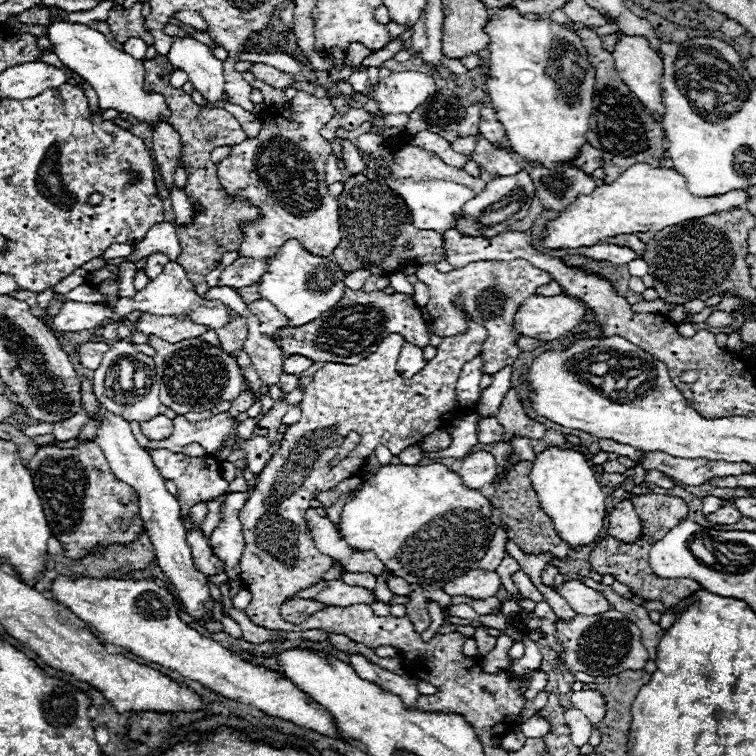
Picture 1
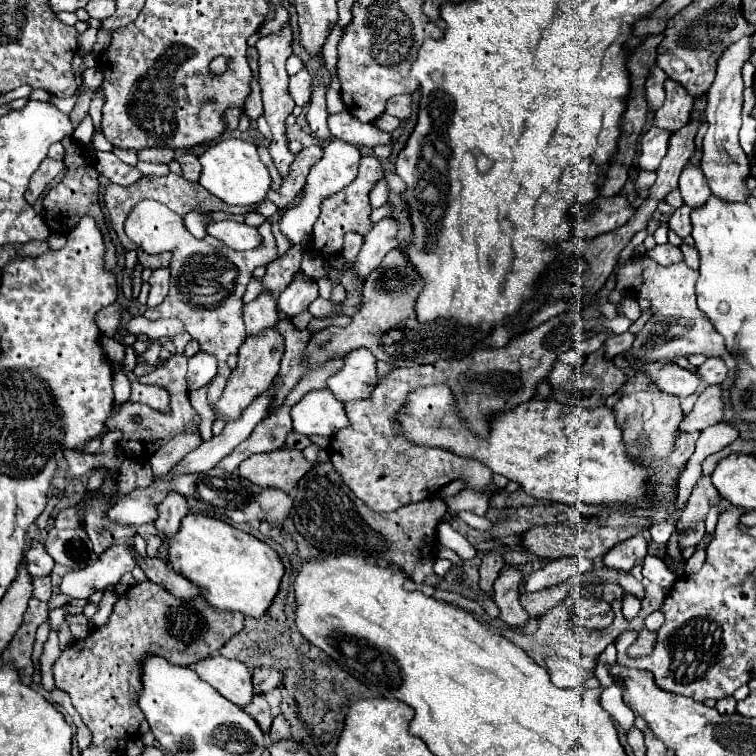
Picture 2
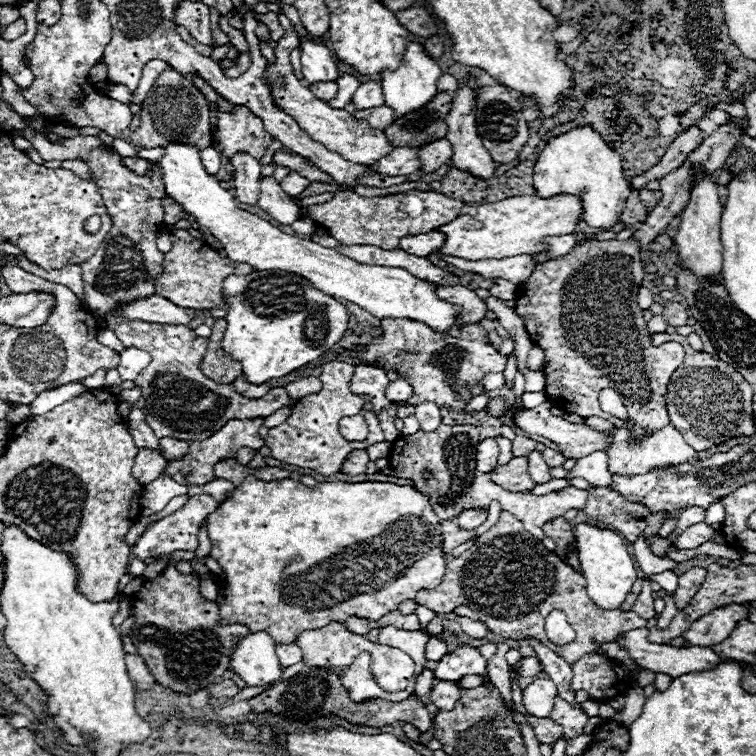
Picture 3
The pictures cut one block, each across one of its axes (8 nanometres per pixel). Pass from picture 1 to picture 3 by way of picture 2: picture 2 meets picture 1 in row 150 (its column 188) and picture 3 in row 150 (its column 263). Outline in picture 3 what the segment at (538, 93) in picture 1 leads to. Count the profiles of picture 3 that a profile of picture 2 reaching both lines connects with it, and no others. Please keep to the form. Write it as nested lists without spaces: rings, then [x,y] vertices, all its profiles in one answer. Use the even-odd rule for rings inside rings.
[[[578,126],[556,138],[550,138],[534,164],[534,188],[538,196],[550,198],[556,194],[582,194],[584,214],[582,220],[594,228],[612,228],[624,210],[626,198],[632,192],[630,182],[624,178],[622,158],[608,146],[608,142],[590,126]]]

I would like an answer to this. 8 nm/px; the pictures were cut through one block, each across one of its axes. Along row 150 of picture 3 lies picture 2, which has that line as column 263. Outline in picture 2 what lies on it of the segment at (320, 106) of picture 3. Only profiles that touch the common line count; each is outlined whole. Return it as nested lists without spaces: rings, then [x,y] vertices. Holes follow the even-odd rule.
[[[276,328],[266,330],[254,338],[252,336],[246,338],[246,342],[242,344],[242,348],[238,352],[238,366],[236,366],[236,370],[232,370],[220,400],[214,404],[218,418],[222,418],[224,422],[236,420],[240,416],[242,408],[246,408],[246,404],[250,404],[250,400],[254,400],[254,396],[258,396],[258,392],[262,392],[262,388],[266,388],[266,384],[270,384],[270,380],[274,380],[274,376],[280,370],[282,348],[284,348],[284,338]]]

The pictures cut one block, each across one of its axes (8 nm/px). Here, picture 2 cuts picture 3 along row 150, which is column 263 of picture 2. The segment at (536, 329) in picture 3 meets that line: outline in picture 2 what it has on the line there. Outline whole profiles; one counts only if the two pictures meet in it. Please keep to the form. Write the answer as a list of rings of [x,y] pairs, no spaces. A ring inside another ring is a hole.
[[[256,694],[254,700],[252,700],[252,704],[246,706],[244,710],[246,710],[246,712],[248,712],[256,722],[258,722],[258,726],[260,726],[262,732],[268,732],[268,730],[270,730],[272,714],[270,714],[270,706],[268,706],[264,694]]]

